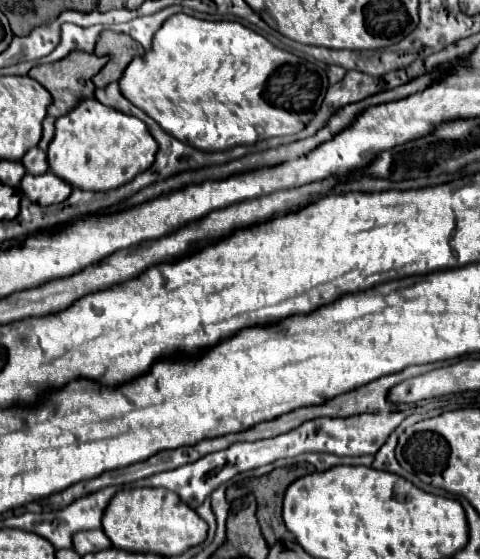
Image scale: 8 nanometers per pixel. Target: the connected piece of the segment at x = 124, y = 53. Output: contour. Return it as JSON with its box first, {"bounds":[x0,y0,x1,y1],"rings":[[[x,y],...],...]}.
{"bounds":[93,30,141,88],"rings":[[[103,30],[101,38],[95,46],[97,56],[109,54],[109,62],[103,66],[103,70],[93,78],[97,88],[105,88],[111,82],[117,82],[123,76],[123,70],[127,64],[141,52],[141,46],[127,34],[119,34],[113,30]]]}

